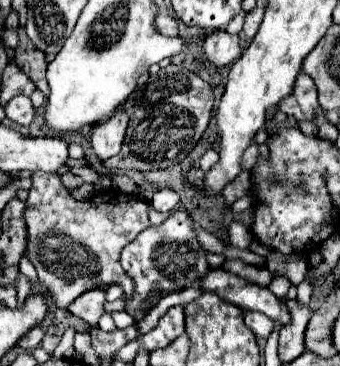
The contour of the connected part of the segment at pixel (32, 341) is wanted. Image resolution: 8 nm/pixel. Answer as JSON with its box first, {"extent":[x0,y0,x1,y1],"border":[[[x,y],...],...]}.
{"extent":[18,326,44,350],"border":[[[34,326],[28,334],[24,334],[24,338],[22,340],[18,340],[18,348],[22,348],[22,350],[34,350],[38,344],[40,344],[40,340],[42,340],[42,336],[44,336],[44,330],[40,328],[40,326]]]}

